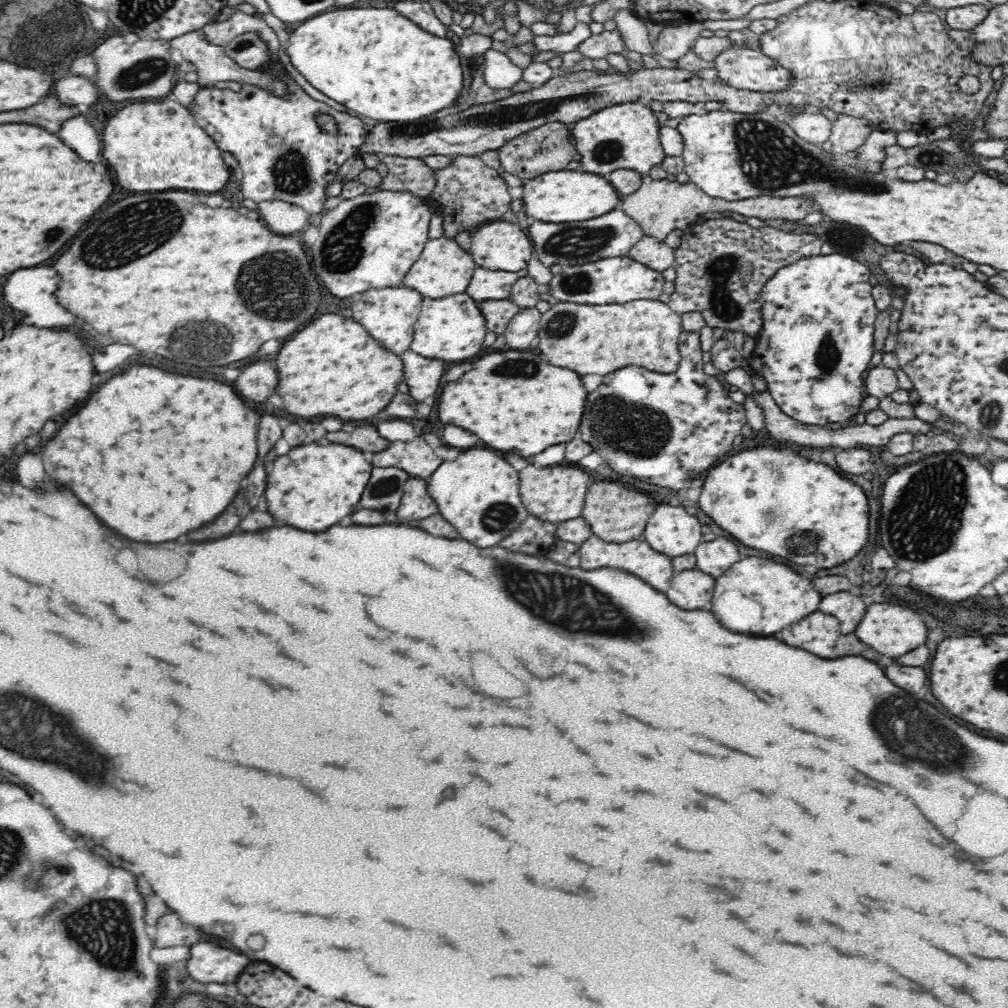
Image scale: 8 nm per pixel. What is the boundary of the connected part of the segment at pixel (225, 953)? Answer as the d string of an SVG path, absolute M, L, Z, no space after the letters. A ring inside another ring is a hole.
M199 940L190 946L190 958L187 959L187 970L190 976L199 983L236 982L244 966L248 964L246 956L234 954L232 950L220 948L212 942Z

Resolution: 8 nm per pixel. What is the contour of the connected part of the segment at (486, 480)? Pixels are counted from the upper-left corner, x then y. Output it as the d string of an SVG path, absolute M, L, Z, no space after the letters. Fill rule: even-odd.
M468 450L462 452L456 460L444 462L430 476L426 489L444 519L454 524L462 538L480 548L496 546L528 516L520 502L518 472L492 450Z

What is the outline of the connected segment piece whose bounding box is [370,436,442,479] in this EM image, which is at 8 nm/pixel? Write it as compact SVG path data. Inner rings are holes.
M422 436L414 438L412 442L392 441L386 450L372 454L370 462L382 468L396 466L412 474L412 477L422 479L428 478L442 464L442 460L434 454Z

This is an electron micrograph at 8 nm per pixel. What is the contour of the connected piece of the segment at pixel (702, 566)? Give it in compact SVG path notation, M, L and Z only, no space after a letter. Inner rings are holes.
M726 538L702 542L696 547L696 568L716 578L738 560L740 560L738 546Z

